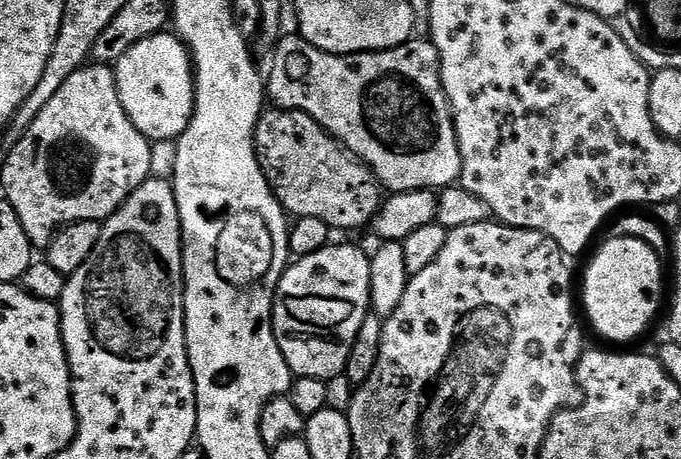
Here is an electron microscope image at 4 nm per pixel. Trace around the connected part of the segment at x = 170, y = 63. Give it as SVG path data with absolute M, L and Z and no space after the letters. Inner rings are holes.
M165 30L138 42L138 46L130 46L130 50L116 61L114 71L122 110L126 110L136 129L150 142L179 140L186 126L190 126L196 105L192 57L180 37Z

